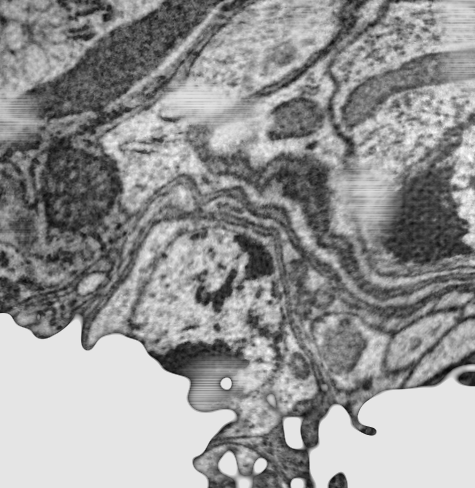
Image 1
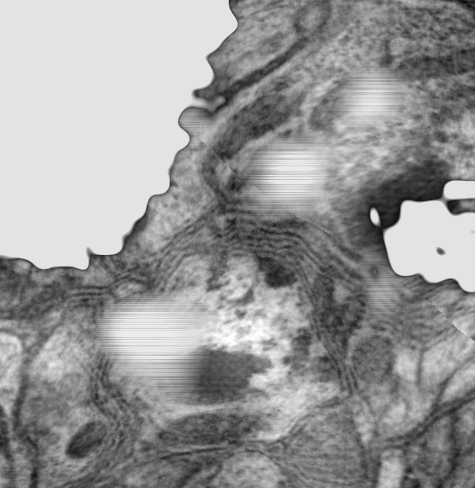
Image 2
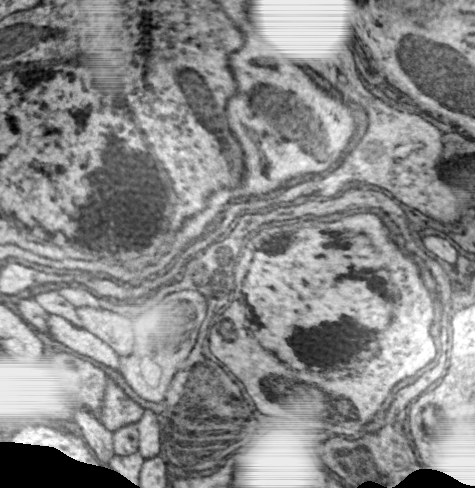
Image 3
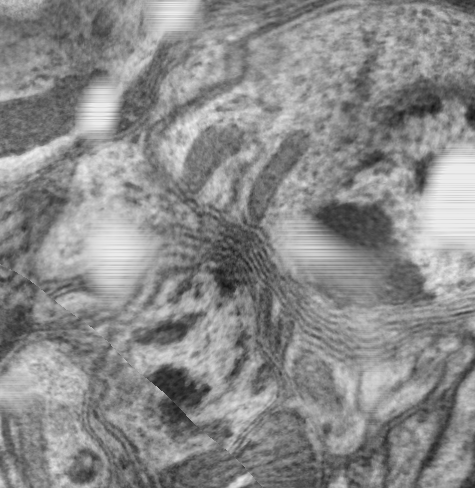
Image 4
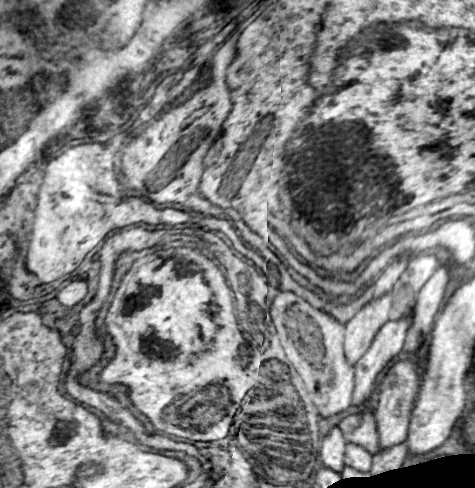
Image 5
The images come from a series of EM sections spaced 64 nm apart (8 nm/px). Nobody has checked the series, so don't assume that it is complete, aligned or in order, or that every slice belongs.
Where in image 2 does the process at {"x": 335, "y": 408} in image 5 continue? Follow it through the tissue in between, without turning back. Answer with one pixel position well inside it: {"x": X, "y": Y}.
{"x": 387, "y": 372}

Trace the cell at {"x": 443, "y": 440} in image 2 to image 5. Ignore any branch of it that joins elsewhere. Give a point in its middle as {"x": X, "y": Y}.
{"x": 361, "y": 428}

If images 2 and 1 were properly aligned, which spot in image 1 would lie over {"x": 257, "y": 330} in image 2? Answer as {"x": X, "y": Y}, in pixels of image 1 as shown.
{"x": 232, "y": 327}

